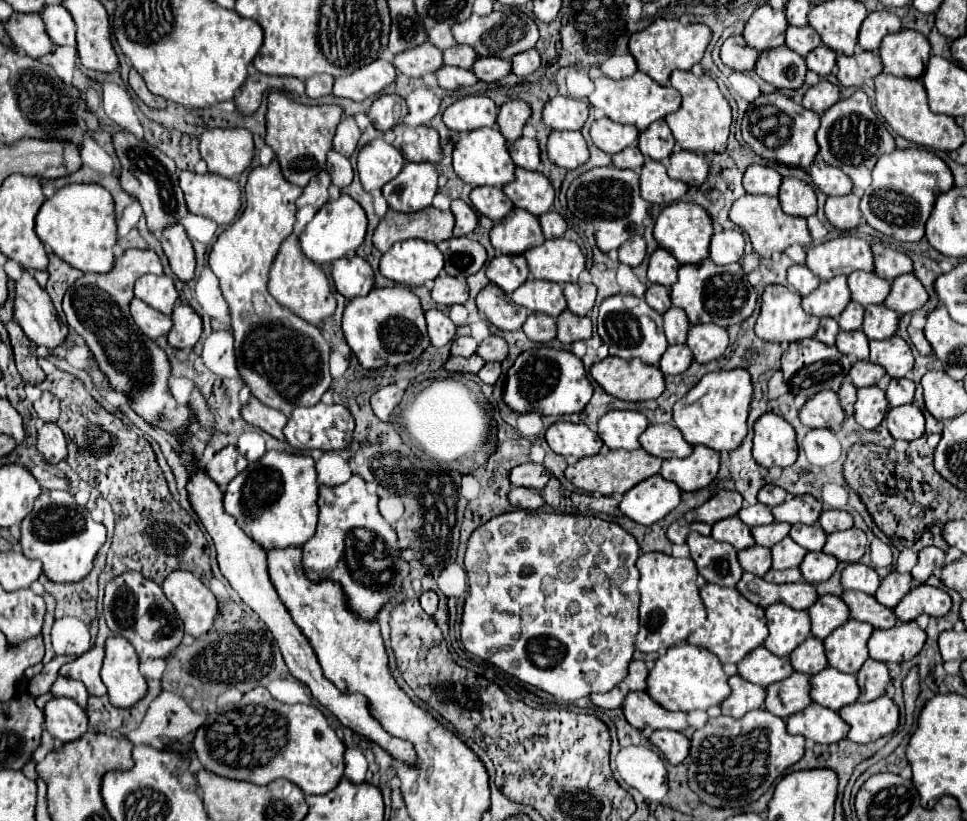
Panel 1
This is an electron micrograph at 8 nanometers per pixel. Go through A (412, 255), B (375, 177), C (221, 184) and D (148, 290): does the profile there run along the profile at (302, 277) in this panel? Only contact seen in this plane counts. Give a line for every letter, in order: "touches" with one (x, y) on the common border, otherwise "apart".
A: apart
B: apart
C: apart
D: apart

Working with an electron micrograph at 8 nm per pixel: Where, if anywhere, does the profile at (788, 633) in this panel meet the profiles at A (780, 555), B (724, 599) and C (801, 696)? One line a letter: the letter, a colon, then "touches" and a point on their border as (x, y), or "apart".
A: apart
B: touches (767, 626)
C: apart

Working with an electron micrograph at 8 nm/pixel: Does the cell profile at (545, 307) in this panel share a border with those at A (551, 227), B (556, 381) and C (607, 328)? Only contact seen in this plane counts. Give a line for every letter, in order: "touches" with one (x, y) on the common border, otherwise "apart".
A: apart
B: apart
C: apart

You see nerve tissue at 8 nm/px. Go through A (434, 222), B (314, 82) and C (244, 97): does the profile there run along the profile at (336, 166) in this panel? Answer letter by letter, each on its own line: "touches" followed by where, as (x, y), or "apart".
A: apart
B: apart
C: apart

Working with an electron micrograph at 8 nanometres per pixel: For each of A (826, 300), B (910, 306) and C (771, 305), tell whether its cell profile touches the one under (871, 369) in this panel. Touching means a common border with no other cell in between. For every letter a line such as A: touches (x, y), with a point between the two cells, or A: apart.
A: apart
B: apart
C: apart

